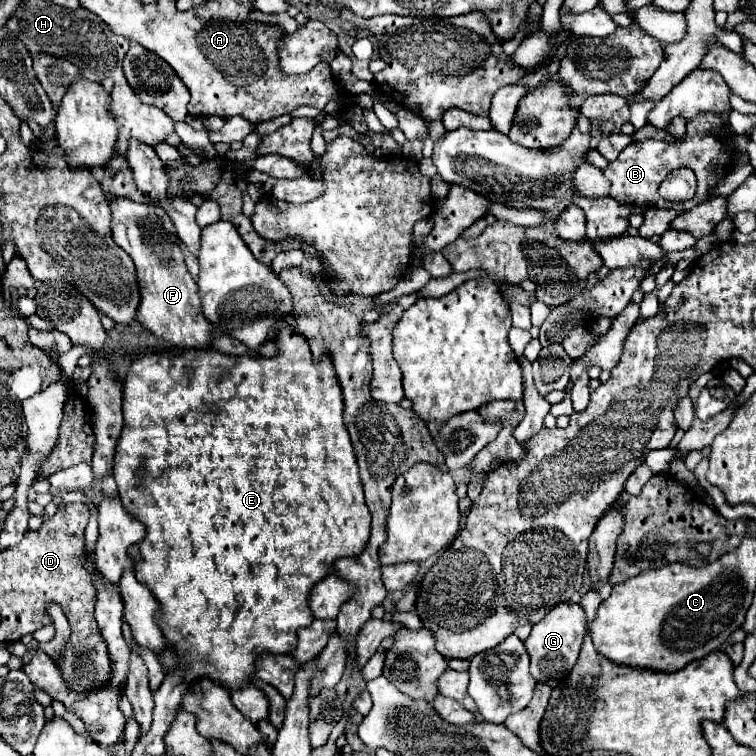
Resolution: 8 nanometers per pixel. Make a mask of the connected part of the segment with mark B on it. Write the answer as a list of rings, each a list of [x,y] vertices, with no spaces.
[[[700,113],[700,117],[696,117],[696,121],[690,121],[686,125],[686,135],[684,137],[676,137],[678,141],[674,141],[674,143],[656,141],[656,139],[632,141],[628,147],[624,147],[620,151],[618,159],[604,169],[606,179],[610,179],[610,183],[612,183],[610,197],[620,201],[622,205],[666,207],[666,209],[674,209],[678,213],[688,211],[690,207],[696,205],[696,199],[686,201],[686,203],[668,203],[656,193],[656,187],[668,175],[668,171],[678,169],[678,167],[690,167],[696,173],[698,191],[704,195],[702,201],[708,201],[712,189],[720,185],[720,181],[730,171],[728,167],[734,167],[734,161],[736,161],[734,147],[728,145],[724,137],[716,137],[712,133],[714,129],[720,129],[726,119],[728,119],[728,113]]]

